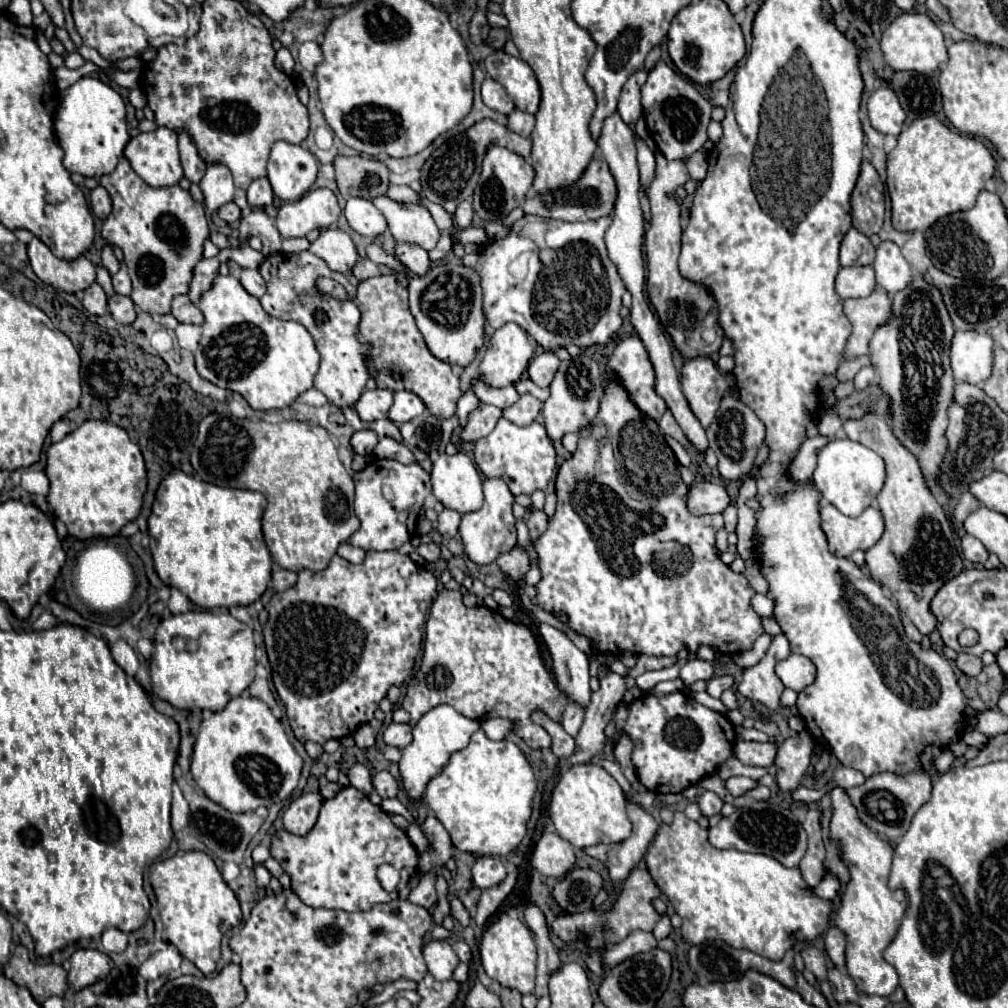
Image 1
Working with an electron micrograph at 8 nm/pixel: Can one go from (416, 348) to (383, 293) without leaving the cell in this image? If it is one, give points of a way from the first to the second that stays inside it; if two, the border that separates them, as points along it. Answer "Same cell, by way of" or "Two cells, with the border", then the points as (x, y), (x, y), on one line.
Same cell, by way of (410, 345), (410, 323)

